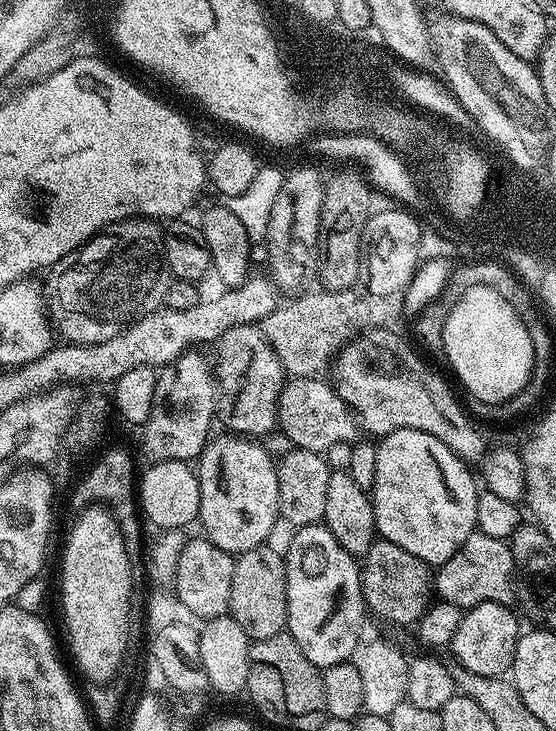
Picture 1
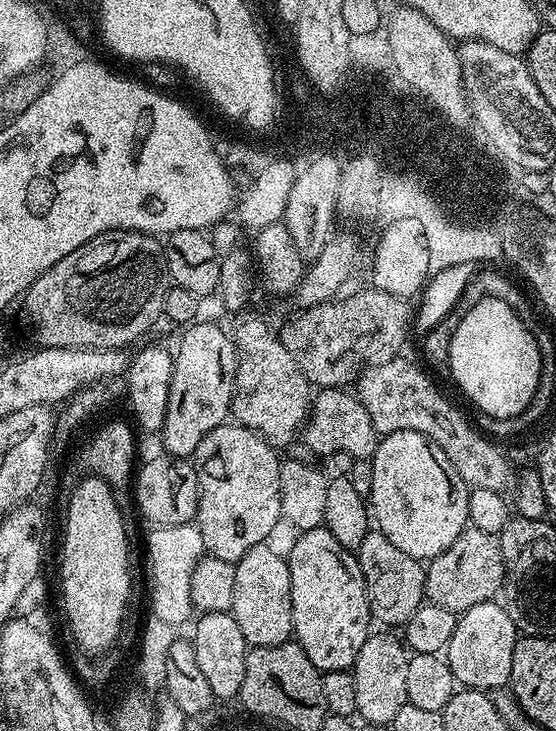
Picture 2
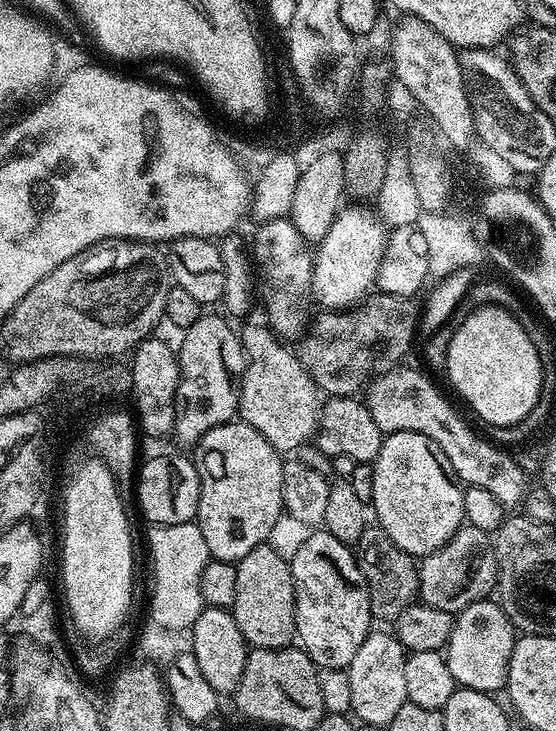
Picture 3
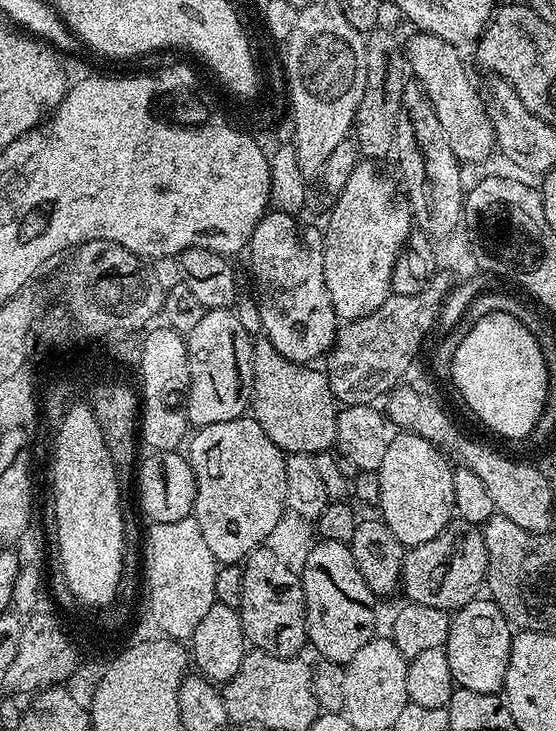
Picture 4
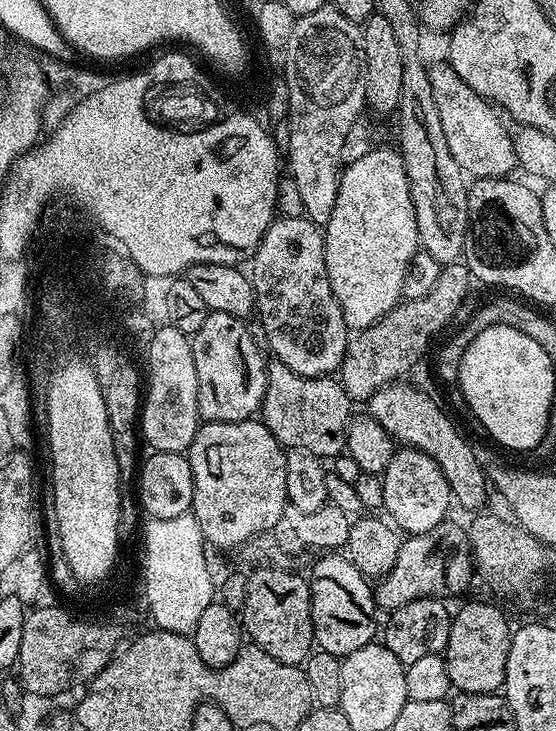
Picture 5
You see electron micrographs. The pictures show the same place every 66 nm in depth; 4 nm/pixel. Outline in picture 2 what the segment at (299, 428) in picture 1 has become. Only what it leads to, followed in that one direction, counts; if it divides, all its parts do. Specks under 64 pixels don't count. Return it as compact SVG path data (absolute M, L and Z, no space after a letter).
M321 388L311 401L302 440L317 457L326 458L341 452L353 458L368 458L376 451L378 433L374 422L370 422L370 414L361 400L349 392L344 388Z

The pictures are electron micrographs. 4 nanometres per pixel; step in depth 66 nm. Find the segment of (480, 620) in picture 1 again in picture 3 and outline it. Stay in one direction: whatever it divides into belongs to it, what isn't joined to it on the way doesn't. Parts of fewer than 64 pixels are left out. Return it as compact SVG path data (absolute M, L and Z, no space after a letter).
M491 599L475 600L455 613L452 633L446 645L446 659L457 685L489 694L499 693L499 688L501 691L507 685L510 658L517 639L516 629L500 605Z

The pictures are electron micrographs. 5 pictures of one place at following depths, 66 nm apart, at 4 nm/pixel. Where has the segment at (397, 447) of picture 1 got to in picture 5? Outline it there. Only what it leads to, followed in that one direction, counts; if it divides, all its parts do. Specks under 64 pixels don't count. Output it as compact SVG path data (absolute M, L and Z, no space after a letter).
M401 447L390 458L390 466L386 466L384 477L384 507L387 519L401 533L417 536L423 532L434 530L434 526L445 523L448 507L453 507L454 497L446 482L446 474L430 458L426 450Z

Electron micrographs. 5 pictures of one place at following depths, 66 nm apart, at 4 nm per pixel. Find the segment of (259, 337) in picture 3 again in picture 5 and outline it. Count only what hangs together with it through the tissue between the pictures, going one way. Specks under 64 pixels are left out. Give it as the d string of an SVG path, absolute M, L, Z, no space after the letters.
M272 358L267 361L268 377L266 378L266 394L262 405L262 422L274 434L274 438L285 449L301 448L310 450L310 454L321 458L335 458L345 451L348 443L348 425L354 419L354 401L348 397L339 379L322 376L303 376L294 374L290 366L281 360Z

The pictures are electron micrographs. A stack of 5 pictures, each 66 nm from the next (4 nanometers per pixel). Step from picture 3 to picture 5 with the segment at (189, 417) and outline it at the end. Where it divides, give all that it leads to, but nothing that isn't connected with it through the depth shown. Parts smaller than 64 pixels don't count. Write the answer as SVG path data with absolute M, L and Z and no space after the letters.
M209 312L202 330L191 337L194 350L194 366L198 370L198 410L201 421L251 420L261 411L266 394L268 365L266 356L260 353L261 345L250 336L246 323L239 316Z

